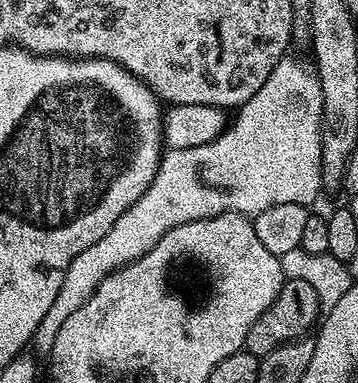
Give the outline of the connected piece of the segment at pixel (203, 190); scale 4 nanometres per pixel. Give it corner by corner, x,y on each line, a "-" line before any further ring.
292,55
283,56
282,60
273,67
273,71
268,75
268,80
264,81
264,85
248,101
237,108
235,119
233,117
232,122
221,132
214,142
197,145
196,148
180,149
179,151
167,150
163,154
156,177
148,185
148,189
142,194
140,201
132,204
118,218
116,225
112,225
112,229
108,229
108,233
104,237
100,237
100,241
96,241
96,245
88,245
88,249
84,249
84,253
77,255
72,261
72,265
68,265
68,269
64,273
64,281
60,285
60,293
56,293
56,301
52,301
51,307
48,308
48,314
44,317
44,321
40,321
40,329
36,329
32,340
33,350
39,356
41,356
40,354
42,354
42,357
49,356
52,345
56,341
56,333
60,329
60,325
64,325
64,321
68,321
68,317
72,317
72,313
76,313
76,309
80,309
80,305
84,305
84,301
88,301
88,297
92,297
92,293
100,285
100,281
104,281
104,277
108,277
116,269
120,269
140,257
144,257
144,253
148,253
148,249
152,249
152,245
156,245
156,241
160,241
160,237
164,237
164,233
168,233
168,229
176,229
176,225
184,225
188,221
200,221
209,216
228,213
229,211
238,211
241,215
253,217
264,212
266,209
272,208
273,205
300,204
305,207
311,206
310,203
315,201
318,193
321,193
323,188
321,181
321,123
323,101
318,75
308,63
307,65
298,59
292,58

